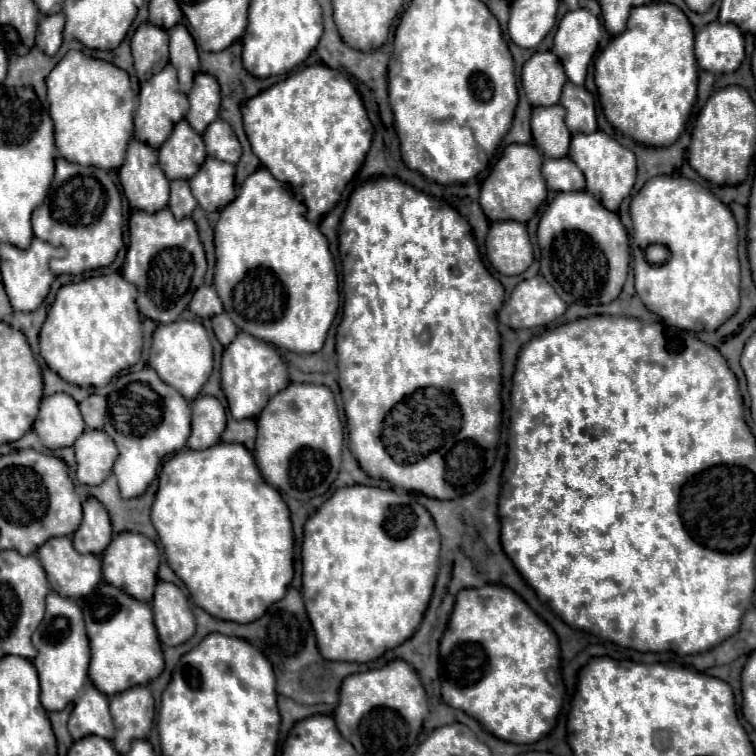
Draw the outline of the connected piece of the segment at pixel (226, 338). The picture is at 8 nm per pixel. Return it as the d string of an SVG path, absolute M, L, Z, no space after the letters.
M218 313L212 317L212 329L216 339L226 347L238 333L238 327L234 325L234 321L230 321L228 313Z

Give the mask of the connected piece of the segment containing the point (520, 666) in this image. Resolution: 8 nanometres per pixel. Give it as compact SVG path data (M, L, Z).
M502 585L462 589L440 639L442 697L446 705L468 713L498 739L518 745L536 743L554 727L556 715L562 707L564 685L558 677L558 669L554 671L558 661L560 647L556 633L512 589Z

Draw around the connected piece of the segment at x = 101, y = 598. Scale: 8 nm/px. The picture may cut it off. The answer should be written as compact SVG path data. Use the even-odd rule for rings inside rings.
M102 581L88 597L84 597L82 611L92 647L90 679L98 691L110 697L130 685L146 685L162 673L164 657L148 603Z

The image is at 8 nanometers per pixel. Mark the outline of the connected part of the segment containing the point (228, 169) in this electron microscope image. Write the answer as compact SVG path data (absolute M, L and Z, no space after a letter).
M208 157L202 169L190 179L190 189L204 211L220 211L222 205L236 197L234 165Z

